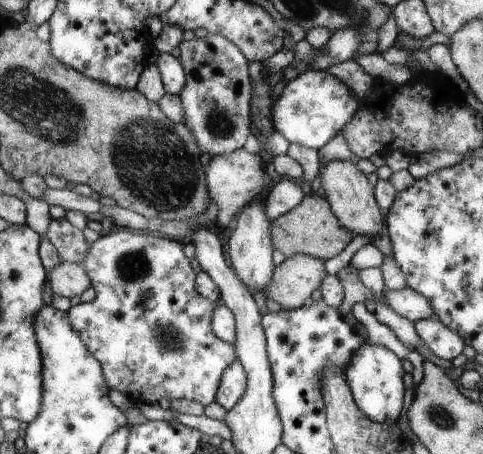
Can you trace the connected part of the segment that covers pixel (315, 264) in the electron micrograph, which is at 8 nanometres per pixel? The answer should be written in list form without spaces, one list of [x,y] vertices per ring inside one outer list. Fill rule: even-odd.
[[[304,254],[286,257],[276,266],[271,282],[263,289],[265,296],[280,304],[282,309],[304,307],[327,276],[324,263]]]

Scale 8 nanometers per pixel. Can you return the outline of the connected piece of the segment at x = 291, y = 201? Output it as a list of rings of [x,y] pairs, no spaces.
[[[286,177],[277,179],[264,195],[269,220],[273,222],[282,214],[299,206],[304,201],[305,196],[298,181],[287,180]]]

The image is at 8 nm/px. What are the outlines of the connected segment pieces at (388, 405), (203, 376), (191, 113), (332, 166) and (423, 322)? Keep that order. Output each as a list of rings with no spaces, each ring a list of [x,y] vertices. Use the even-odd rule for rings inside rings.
[[[366,342],[363,348],[355,355],[344,378],[349,384],[357,408],[369,420],[379,424],[398,420],[398,416],[404,410],[404,390],[406,390],[406,386],[404,386],[402,360],[396,354],[392,354],[385,347]]]
[[[115,228],[108,235],[101,236],[96,242],[89,244],[85,260],[79,263],[82,269],[89,276],[92,286],[96,291],[96,297],[92,302],[87,304],[78,304],[68,310],[69,322],[84,341],[86,349],[93,354],[93,358],[102,364],[105,372],[106,381],[109,382],[111,390],[117,390],[125,395],[136,406],[141,404],[159,404],[160,400],[167,400],[169,403],[174,400],[187,399],[198,402],[205,408],[217,400],[217,392],[221,385],[221,377],[224,375],[226,368],[237,360],[236,349],[234,346],[227,344],[216,336],[213,332],[213,315],[215,309],[220,306],[220,302],[210,301],[208,298],[201,296],[197,288],[197,273],[194,272],[188,258],[182,252],[182,244],[171,240],[169,237],[162,238],[156,233],[148,234],[146,232],[134,231],[133,229]]]
[[[208,33],[205,38],[195,37],[188,42],[184,40],[179,47],[182,55],[178,60],[186,74],[186,83],[179,98],[185,113],[184,124],[190,128],[196,144],[202,152],[208,152],[212,157],[250,147],[252,138],[250,61],[237,44],[226,37],[211,33]]]
[[[336,160],[336,162],[321,164],[319,175],[322,177],[322,195],[329,202],[342,226],[345,226],[354,236],[368,237],[367,242],[382,232],[385,223],[382,216],[384,210],[378,205],[375,189],[370,185],[367,176],[358,169],[356,162]]]
[[[421,319],[413,323],[418,337],[442,359],[452,361],[460,355],[465,341],[456,333],[447,328],[441,321]]]

